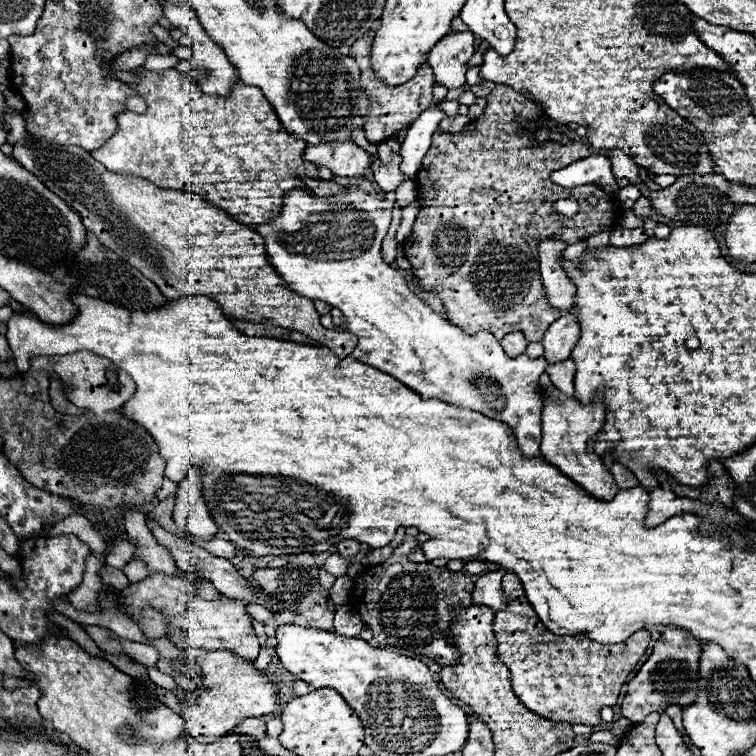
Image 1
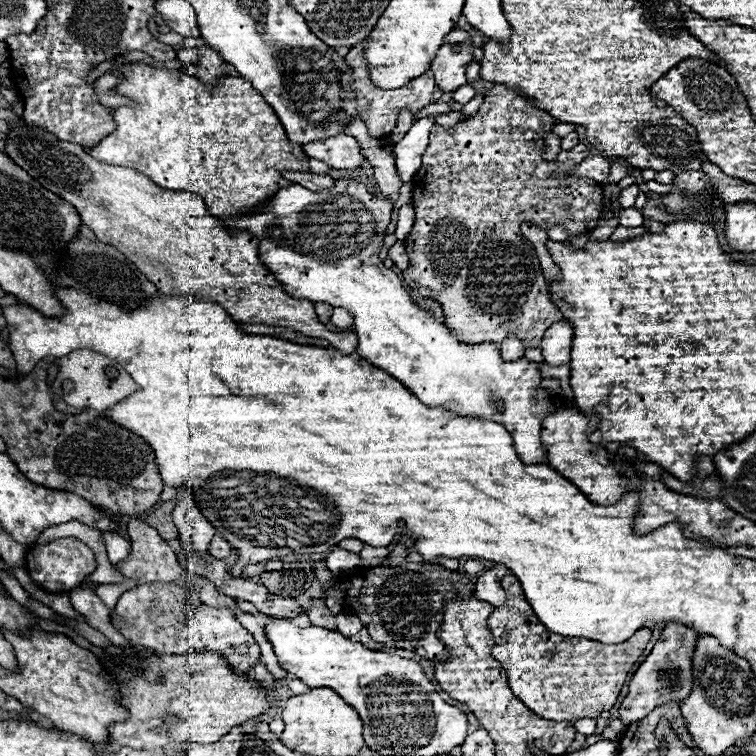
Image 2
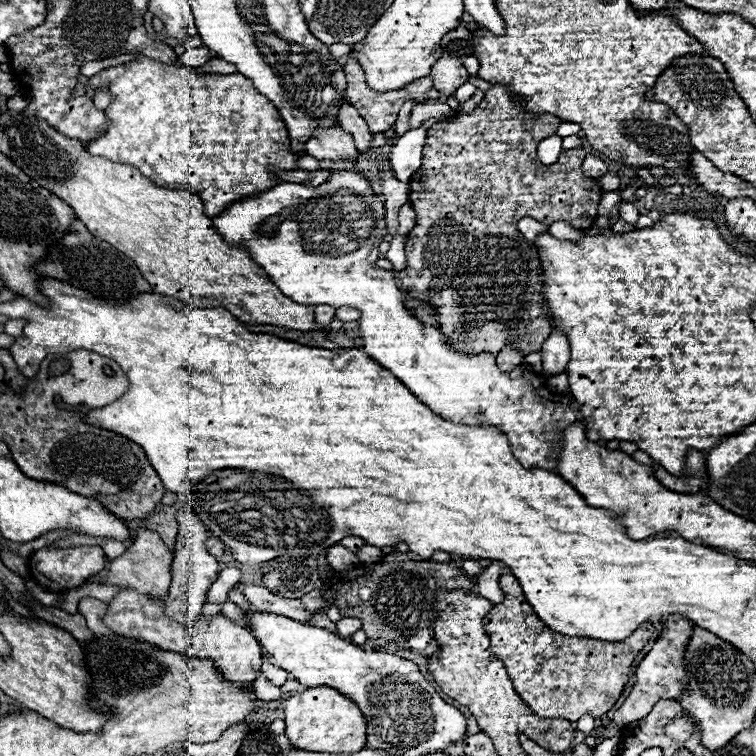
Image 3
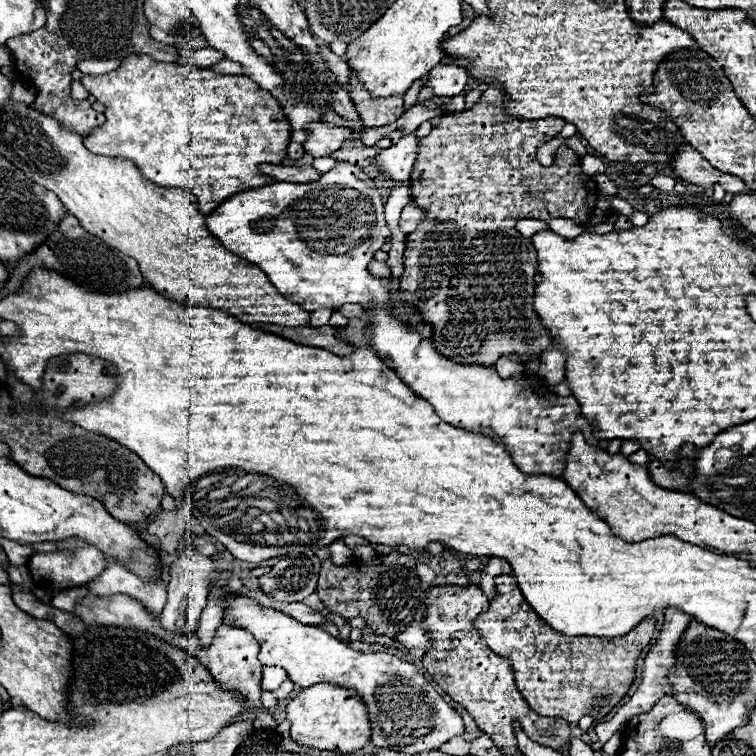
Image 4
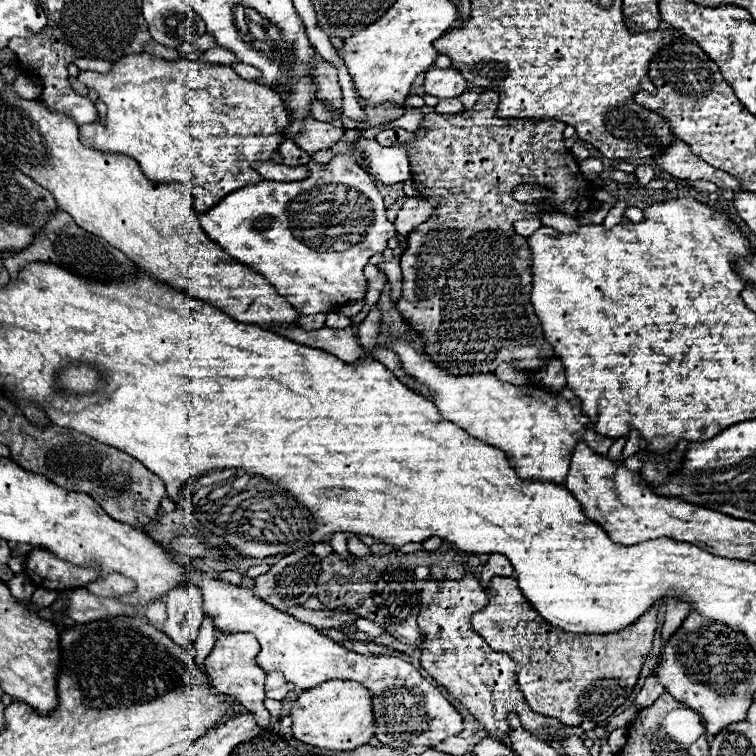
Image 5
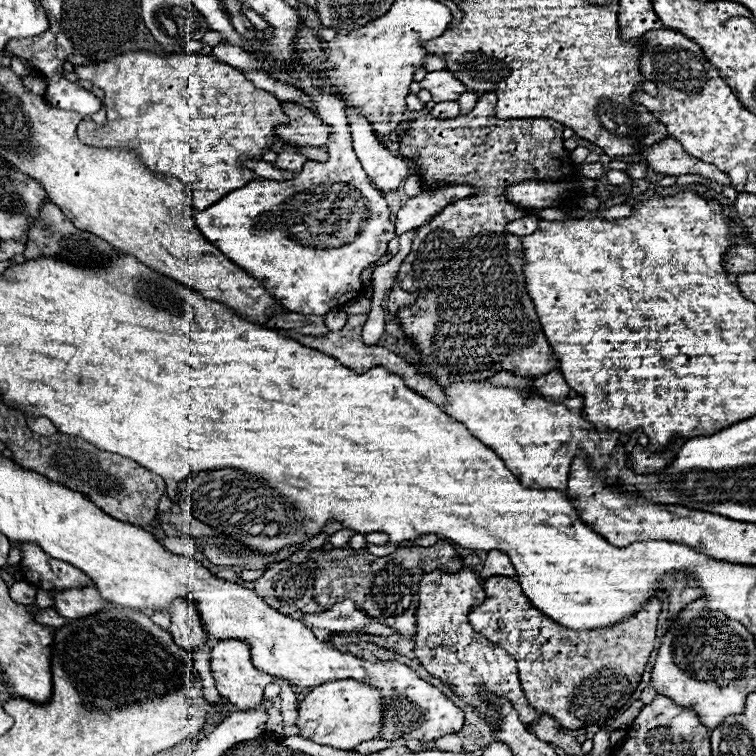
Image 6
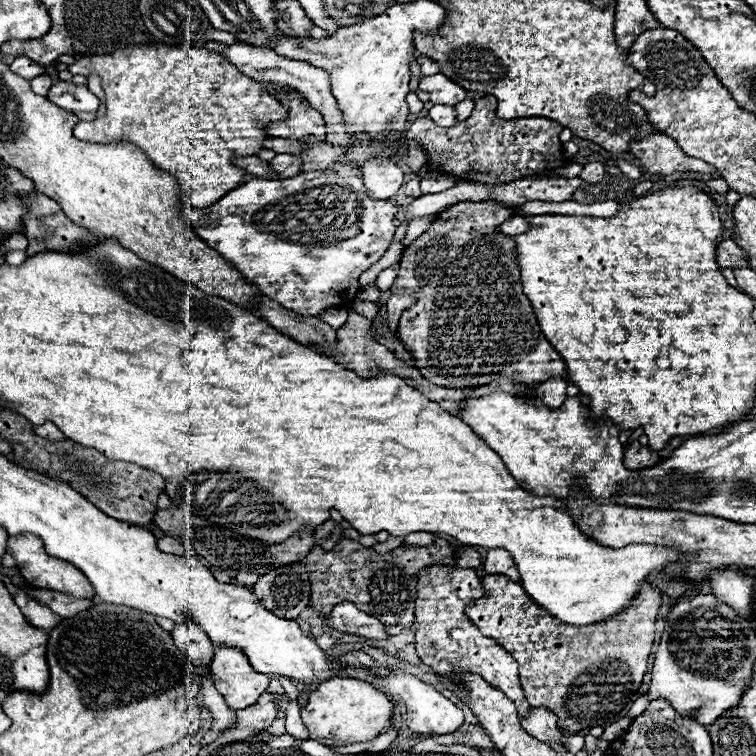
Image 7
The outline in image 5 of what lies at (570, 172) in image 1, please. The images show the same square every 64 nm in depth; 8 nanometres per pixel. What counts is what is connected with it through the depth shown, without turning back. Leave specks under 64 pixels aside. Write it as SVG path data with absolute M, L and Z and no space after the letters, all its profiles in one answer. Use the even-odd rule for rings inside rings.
M586 158L584 162L580 162L580 170L582 170L582 174L584 174L586 178L594 180L594 178L598 178L598 176L602 174L604 166L602 166L602 162L596 160L596 158Z

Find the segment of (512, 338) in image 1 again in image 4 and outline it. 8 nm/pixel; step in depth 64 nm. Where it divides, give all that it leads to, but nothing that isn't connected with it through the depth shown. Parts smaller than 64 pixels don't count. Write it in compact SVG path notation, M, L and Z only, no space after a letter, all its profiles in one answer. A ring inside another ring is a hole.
M498 360L498 364L494 366L498 370L498 374L502 378L514 378L514 376L522 376L524 374L524 366L520 362L514 362L514 360Z

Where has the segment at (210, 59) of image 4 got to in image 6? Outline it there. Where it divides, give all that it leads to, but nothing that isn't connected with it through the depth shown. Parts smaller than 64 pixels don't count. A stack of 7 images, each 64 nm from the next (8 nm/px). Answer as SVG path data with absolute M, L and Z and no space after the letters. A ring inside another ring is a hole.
M218 44L212 50L212 56L236 70L262 70L278 82L300 88L310 96L316 114L332 126L334 136L326 142L330 152L328 162L322 164L310 160L292 180L278 182L254 178L250 184L218 200L212 208L198 212L190 206L188 210L196 228L234 264L260 280L290 312L326 314L334 304L354 300L364 288L360 280L362 270L386 254L386 246L396 234L386 200L370 186L368 176L352 150L344 102L320 88L320 76L310 64L282 66L274 64L272 58L262 64L258 56L232 44ZM348 238L354 240L348 242Z

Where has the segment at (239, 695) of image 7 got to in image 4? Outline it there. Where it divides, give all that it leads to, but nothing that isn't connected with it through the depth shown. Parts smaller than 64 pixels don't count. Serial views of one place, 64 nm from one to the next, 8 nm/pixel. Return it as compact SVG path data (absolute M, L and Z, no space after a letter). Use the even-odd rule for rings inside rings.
M222 624L222 626L218 626L212 644L208 648L200 648L194 656L210 670L210 674L214 676L214 680L218 682L220 688L230 690L230 692L238 692L252 706L252 710L256 712L256 720L254 720L256 728L276 728L276 720L260 702L262 664L258 662L258 652L260 652L260 644L250 632Z

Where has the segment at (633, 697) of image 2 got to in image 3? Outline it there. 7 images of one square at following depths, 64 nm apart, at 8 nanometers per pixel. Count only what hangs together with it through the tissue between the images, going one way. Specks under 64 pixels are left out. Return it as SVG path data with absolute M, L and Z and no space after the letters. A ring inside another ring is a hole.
M668 616L666 618L660 638L652 646L652 650L644 656L644 660L640 662L640 666L636 670L636 684L634 684L630 696L626 698L626 702L616 710L616 714L612 718L612 724L616 724L616 726L630 724L632 720L638 720L638 718L646 716L658 700L678 698L678 696L684 694L686 682L688 682L686 672L684 672L684 648L690 640L692 626L694 624L690 624L690 620L686 620L684 616Z

